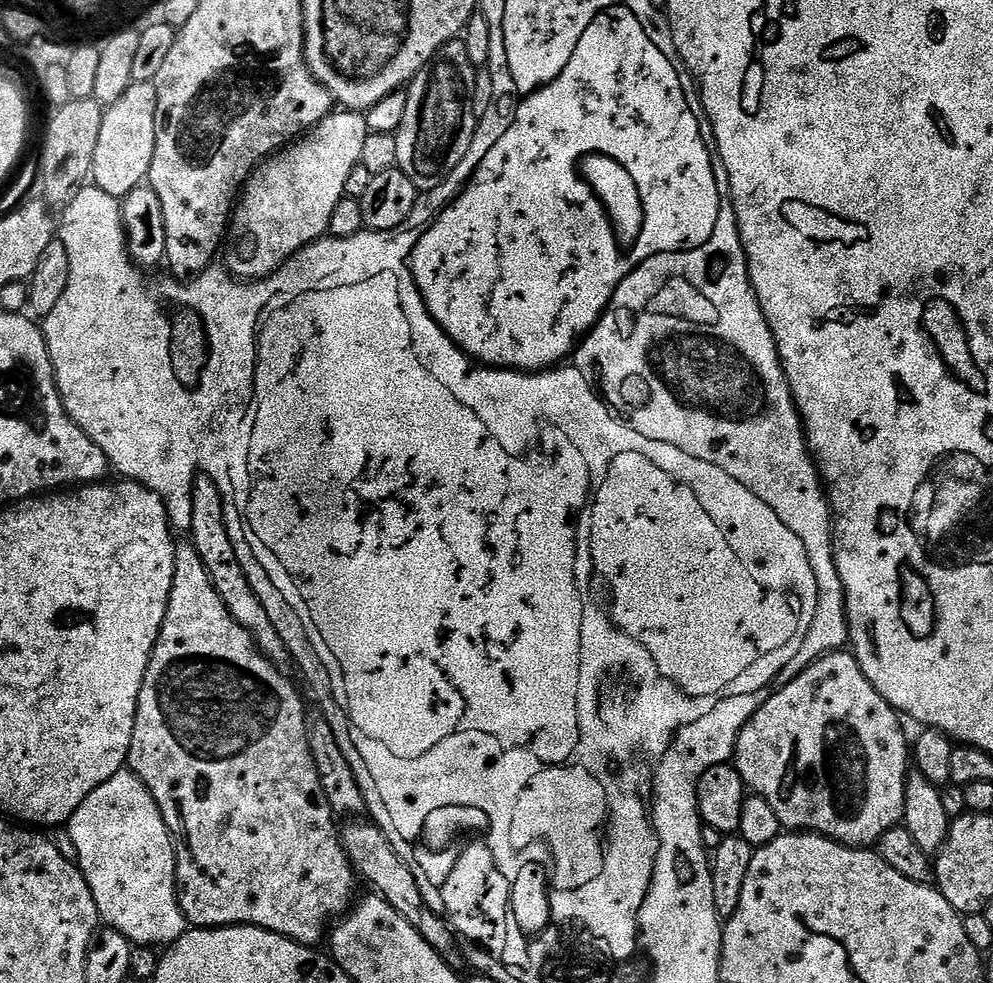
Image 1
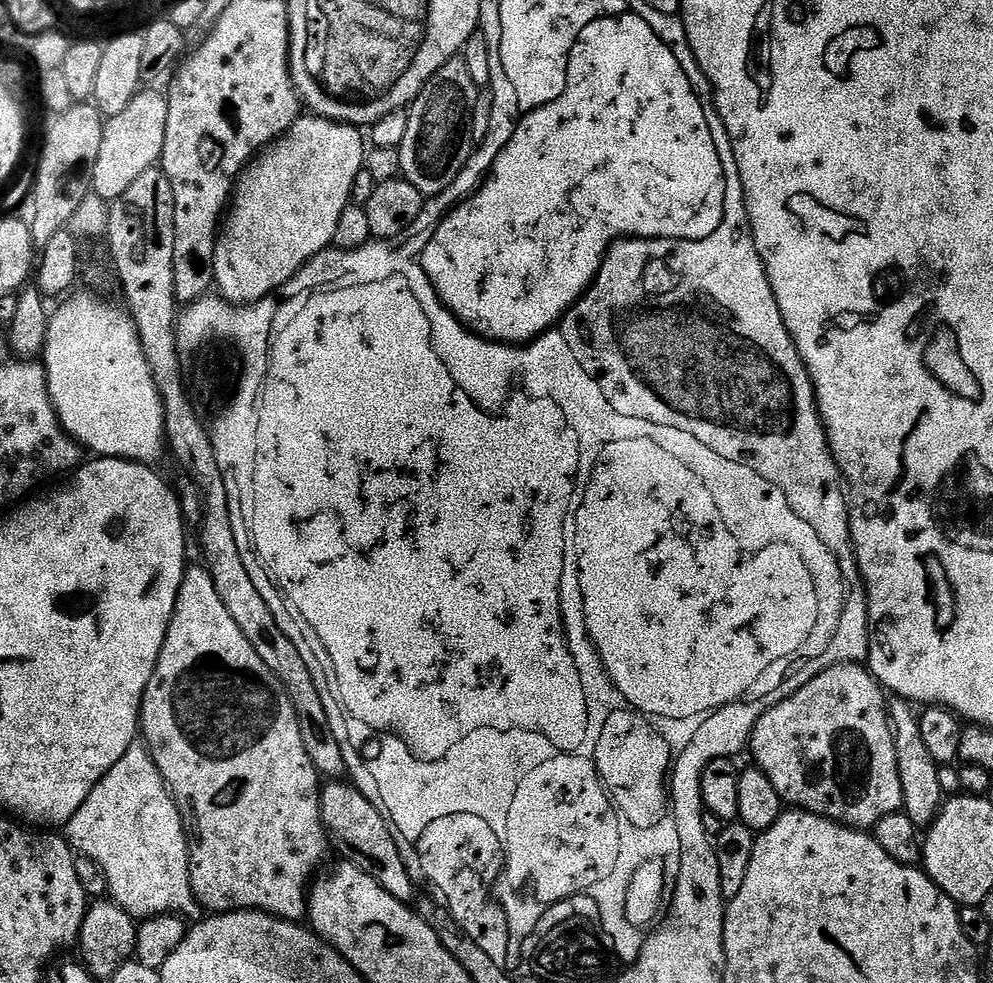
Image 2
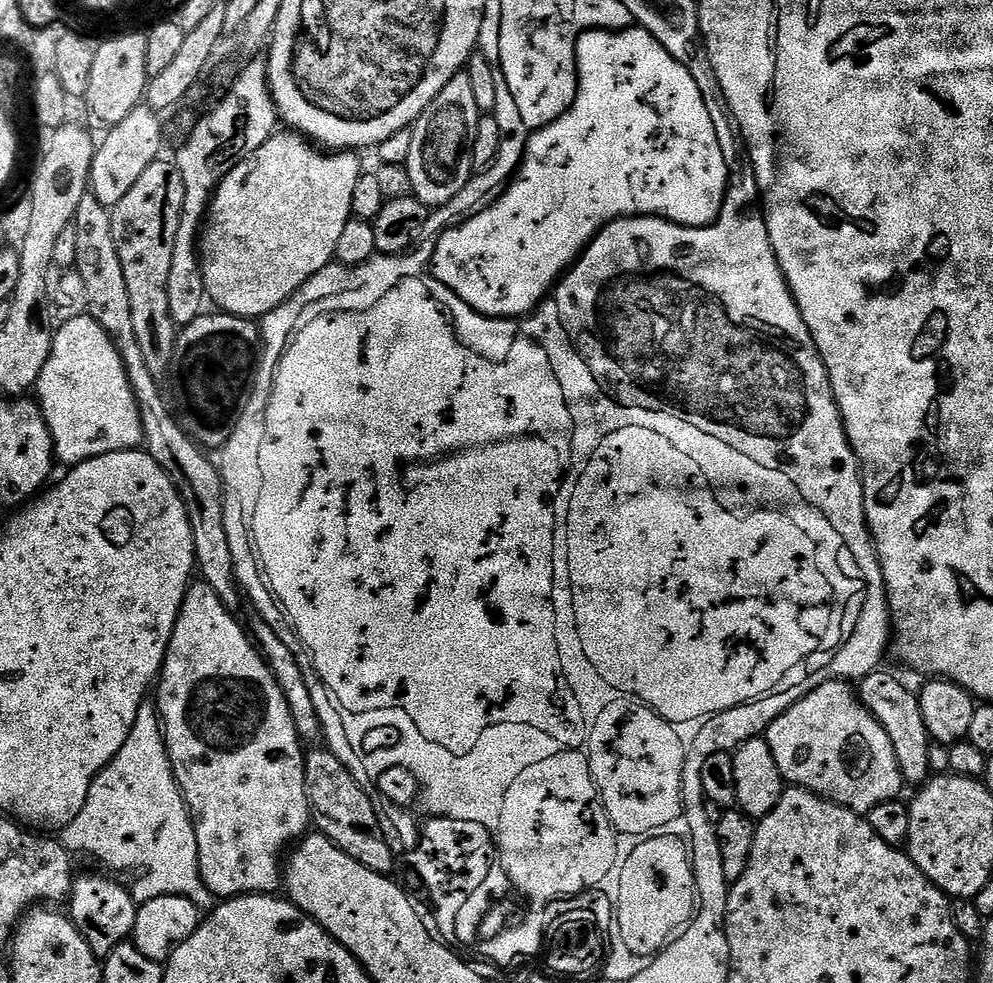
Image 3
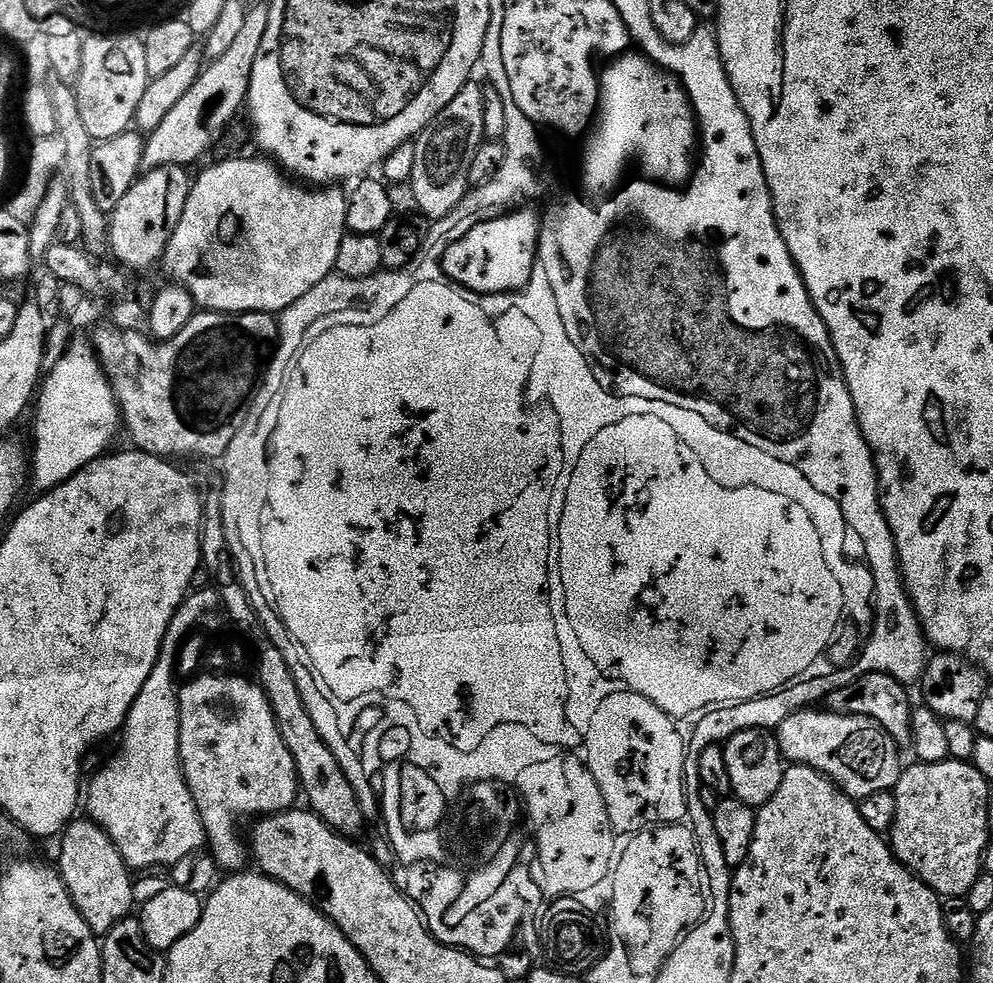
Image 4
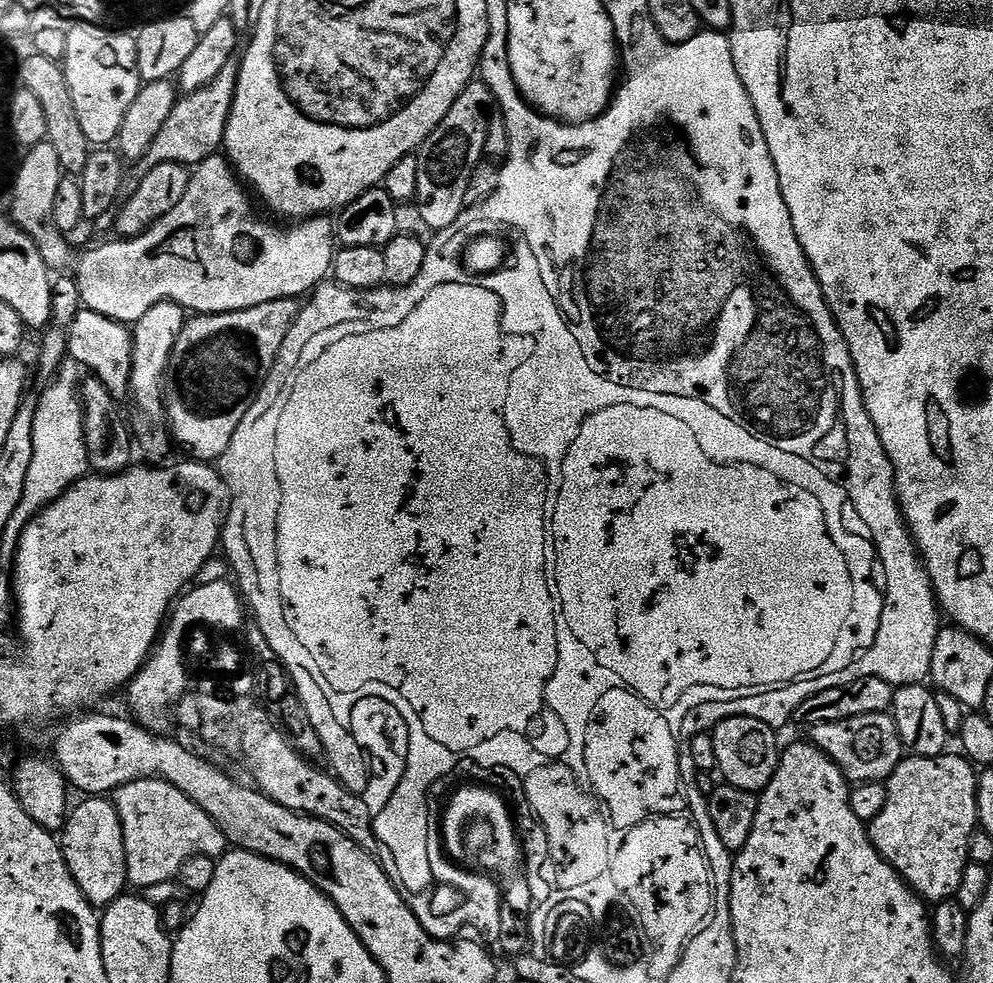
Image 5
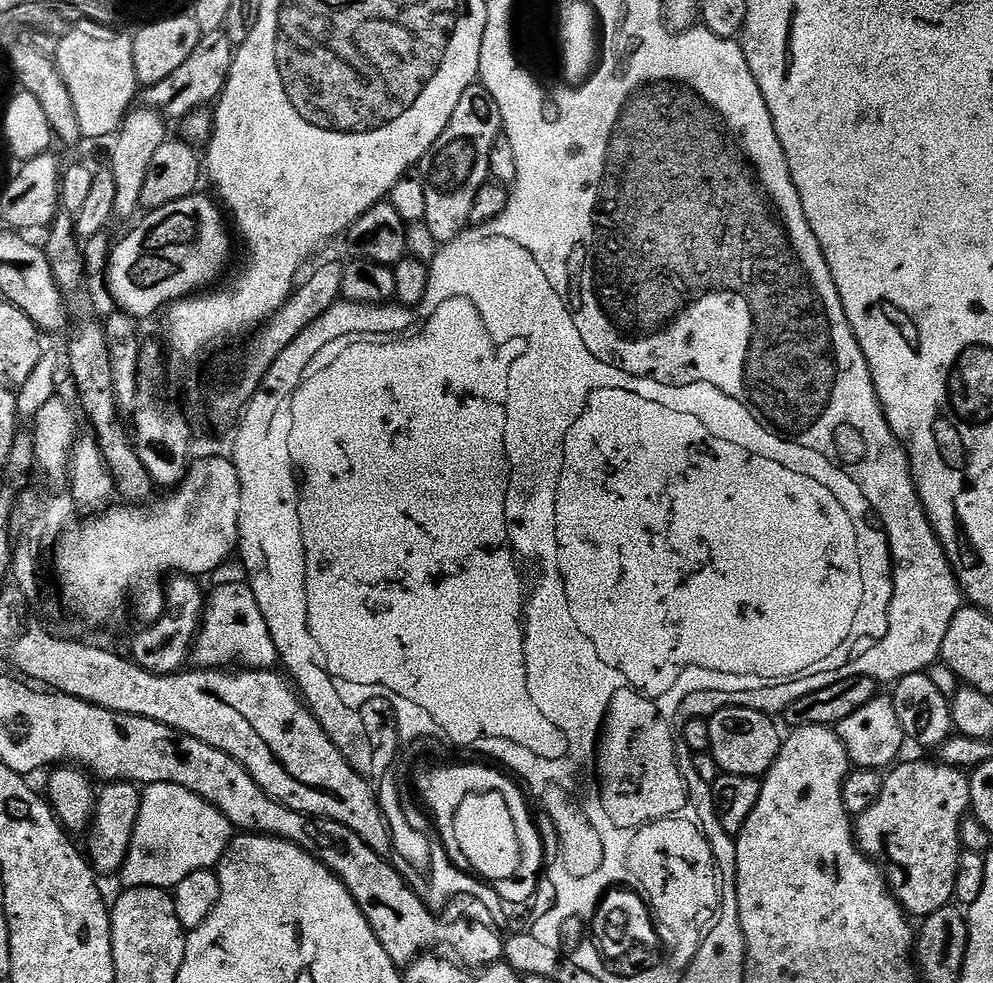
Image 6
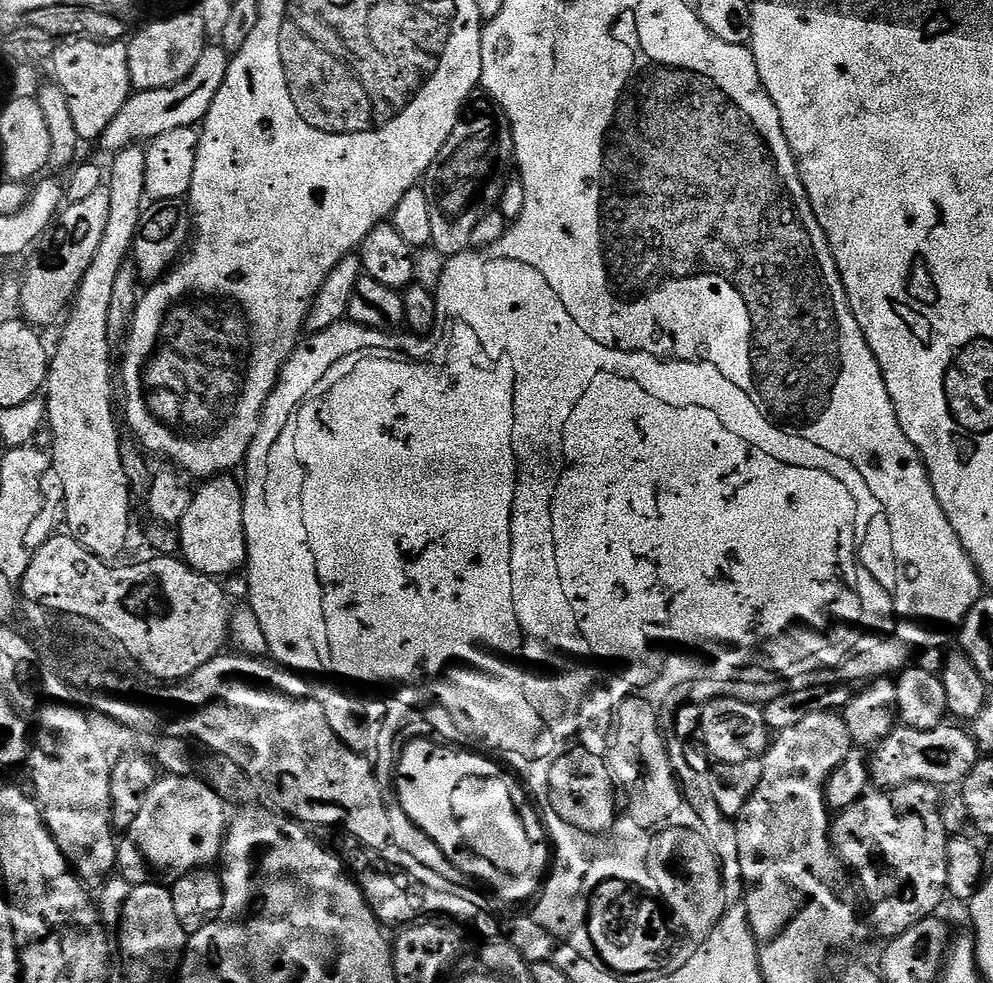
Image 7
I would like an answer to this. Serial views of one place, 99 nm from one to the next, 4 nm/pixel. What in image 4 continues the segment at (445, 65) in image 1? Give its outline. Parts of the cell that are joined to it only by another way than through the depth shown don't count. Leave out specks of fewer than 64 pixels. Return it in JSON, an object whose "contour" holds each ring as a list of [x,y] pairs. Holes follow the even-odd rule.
{"contour":[[[469,82],[462,90],[458,90],[454,102],[439,112],[414,141],[414,174],[410,183],[414,195],[418,197],[420,212],[429,221],[435,222],[449,216],[470,191],[470,166],[474,162],[474,154],[478,154],[480,145],[485,143],[482,126],[483,93],[484,89],[479,83]]]}

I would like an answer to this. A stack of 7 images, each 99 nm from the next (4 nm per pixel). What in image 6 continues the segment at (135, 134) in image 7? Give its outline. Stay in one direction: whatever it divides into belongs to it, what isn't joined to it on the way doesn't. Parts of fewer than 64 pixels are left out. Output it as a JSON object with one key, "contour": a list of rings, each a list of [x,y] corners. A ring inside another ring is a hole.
{"contour":[[[224,31],[205,32],[200,37],[198,46],[194,46],[194,54],[170,74],[170,78],[162,78],[162,82],[145,87],[142,92],[143,103],[155,108],[161,116],[172,122],[179,122],[194,110],[208,108],[220,99],[222,90],[230,78],[232,63],[236,57],[236,48]]]}

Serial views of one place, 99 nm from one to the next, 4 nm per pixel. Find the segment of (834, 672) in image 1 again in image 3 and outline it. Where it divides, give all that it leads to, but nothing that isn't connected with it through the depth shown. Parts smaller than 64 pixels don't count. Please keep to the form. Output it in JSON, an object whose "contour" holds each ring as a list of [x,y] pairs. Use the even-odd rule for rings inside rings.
{"contour":[[[828,680],[794,702],[794,706],[774,718],[768,727],[766,739],[774,754],[774,762],[778,762],[778,770],[789,785],[810,790],[823,800],[832,800],[852,812],[867,814],[874,810],[874,806],[882,806],[882,802],[897,799],[901,795],[900,791],[905,791],[904,775],[900,772],[894,746],[890,746],[890,737],[886,730],[882,730],[874,714],[868,712],[849,681]]]}

